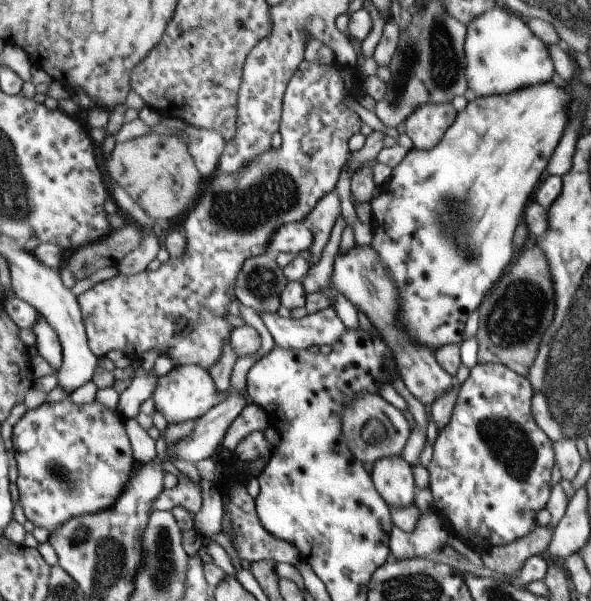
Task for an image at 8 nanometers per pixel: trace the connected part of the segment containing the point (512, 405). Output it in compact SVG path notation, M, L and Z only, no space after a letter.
M476 363L463 383L449 419L438 430L428 461L428 508L445 522L448 531L471 543L480 553L507 545L527 535L535 525L535 514L549 497L549 473L554 464L552 442L535 424L530 407L532 387L526 377L499 364Z

